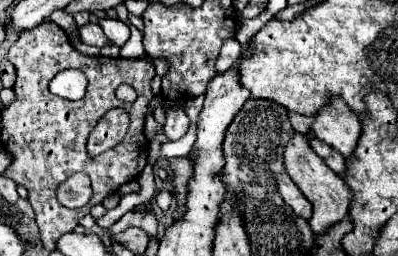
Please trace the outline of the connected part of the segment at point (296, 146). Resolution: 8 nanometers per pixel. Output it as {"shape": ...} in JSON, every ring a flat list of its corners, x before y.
{"shape":[[296,133,296,137,288,143,288,151,284,151,284,165,286,165,286,171,292,177,292,181,300,187,304,197,314,207,310,227,312,227,316,237,328,233,328,229,332,225,336,225,338,221,342,221,348,215,348,207,354,199,352,189,344,183,344,179,340,179,336,173,332,173,332,169,328,169,328,165,322,161,322,157,318,157,310,149,308,141,300,133]]}

